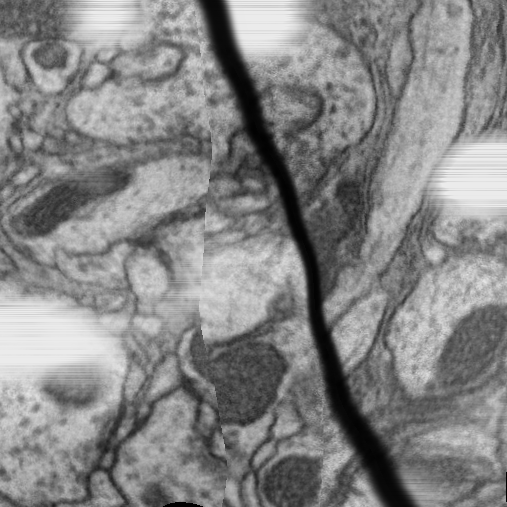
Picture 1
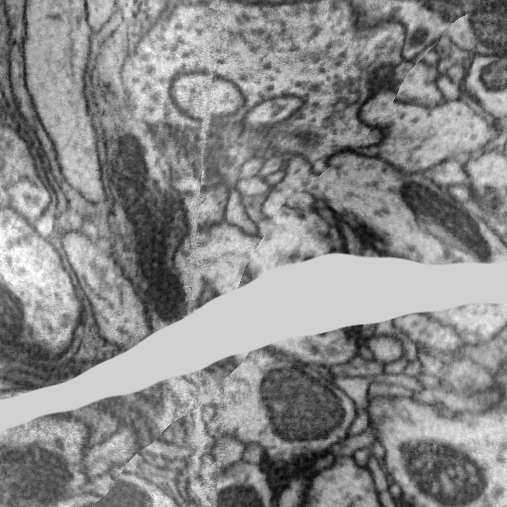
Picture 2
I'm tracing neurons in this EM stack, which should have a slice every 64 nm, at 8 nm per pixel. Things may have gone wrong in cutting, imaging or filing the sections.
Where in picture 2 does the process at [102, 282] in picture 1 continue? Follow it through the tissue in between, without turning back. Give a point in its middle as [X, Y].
[422, 330]

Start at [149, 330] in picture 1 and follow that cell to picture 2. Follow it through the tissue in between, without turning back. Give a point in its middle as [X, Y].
[378, 391]

